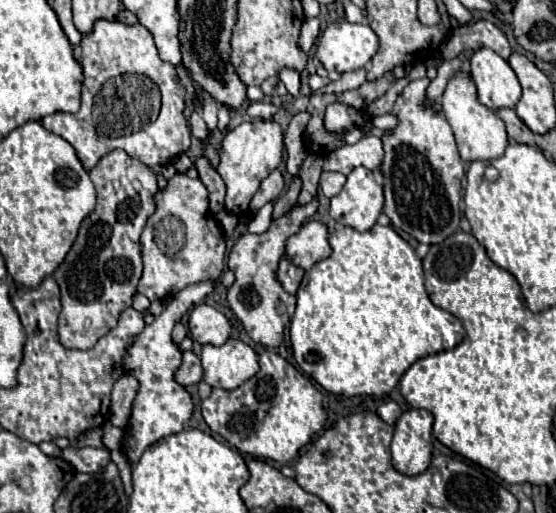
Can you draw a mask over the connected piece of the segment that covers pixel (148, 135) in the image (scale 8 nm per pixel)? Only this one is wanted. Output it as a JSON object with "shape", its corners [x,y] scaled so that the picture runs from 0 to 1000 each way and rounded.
{"shape":[[[176,39],[169,55],[147,70],[147,207],[137,222],[104,218],[83,226],[76,234],[79,250],[112,265],[140,300],[140,312],[155,331],[169,327],[169,320],[194,296],[219,288],[237,308],[248,308],[263,324],[302,320],[320,300],[338,296],[342,288],[342,246],[331,226],[331,191],[335,175],[320,156],[317,133],[295,117],[288,117],[273,66],[259,51],[227,51],[219,43]]]}

